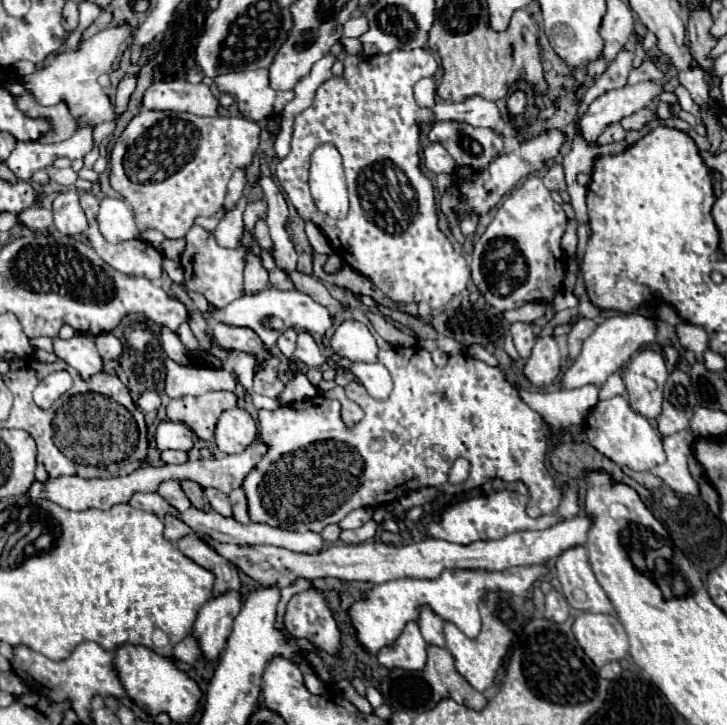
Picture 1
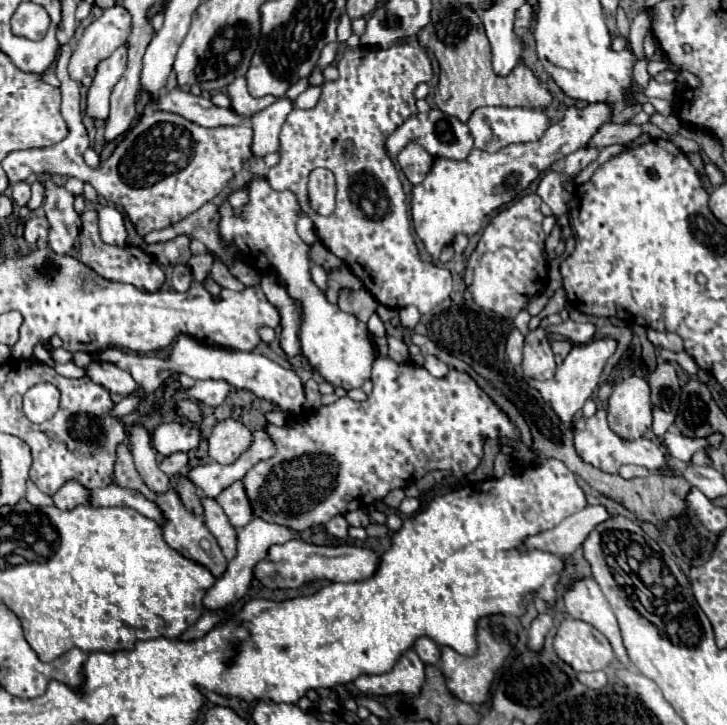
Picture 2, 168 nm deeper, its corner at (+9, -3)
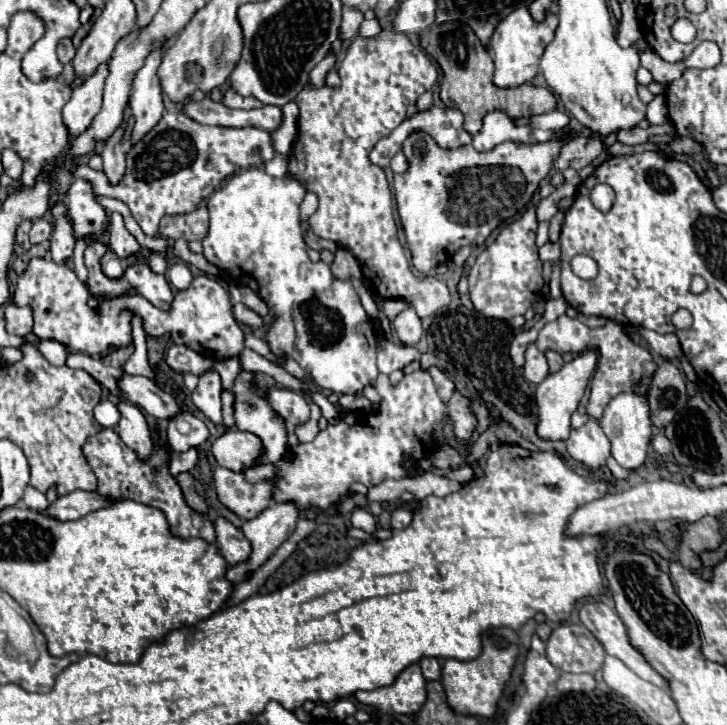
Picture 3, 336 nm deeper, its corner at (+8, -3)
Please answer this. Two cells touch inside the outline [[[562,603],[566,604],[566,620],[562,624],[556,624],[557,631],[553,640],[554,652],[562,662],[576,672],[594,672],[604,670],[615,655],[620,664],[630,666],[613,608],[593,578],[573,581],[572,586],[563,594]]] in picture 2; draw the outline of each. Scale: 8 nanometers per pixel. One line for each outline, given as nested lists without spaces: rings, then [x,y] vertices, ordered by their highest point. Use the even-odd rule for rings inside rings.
[[[593,578],[573,581],[572,586],[563,594],[562,603],[566,604],[566,616],[583,620],[599,630],[611,643],[616,660],[624,666],[630,666],[613,608]]]
[[[564,618],[562,624],[556,624],[553,640],[557,657],[576,672],[604,670],[615,655],[606,636],[583,620]]]

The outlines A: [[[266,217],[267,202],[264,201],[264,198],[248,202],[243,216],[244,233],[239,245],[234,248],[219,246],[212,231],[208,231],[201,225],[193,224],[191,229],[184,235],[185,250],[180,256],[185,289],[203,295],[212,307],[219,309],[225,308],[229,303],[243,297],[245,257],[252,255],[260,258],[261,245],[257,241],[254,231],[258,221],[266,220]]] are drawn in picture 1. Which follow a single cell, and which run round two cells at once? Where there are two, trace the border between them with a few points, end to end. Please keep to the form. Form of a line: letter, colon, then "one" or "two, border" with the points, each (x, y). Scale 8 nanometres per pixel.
A: one

